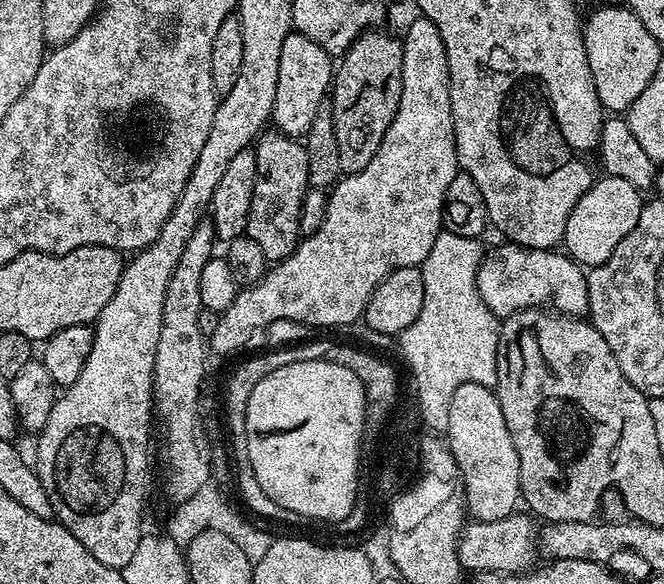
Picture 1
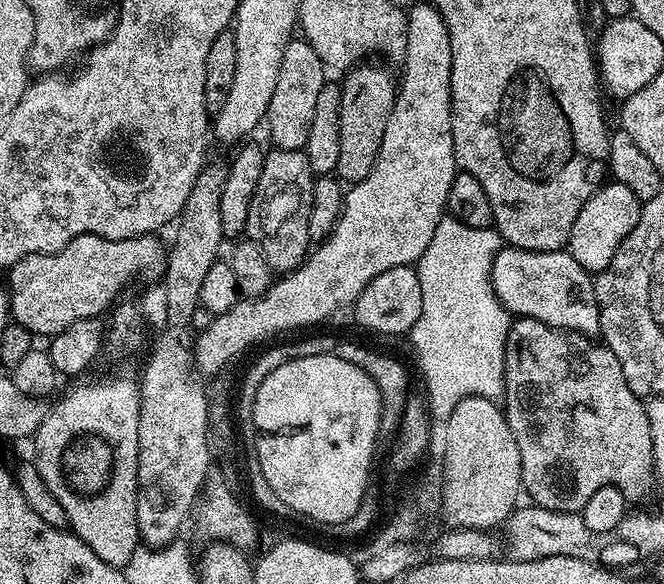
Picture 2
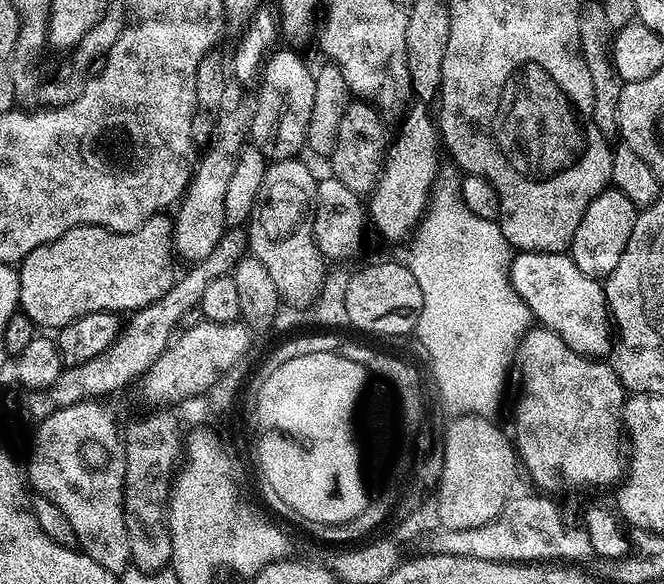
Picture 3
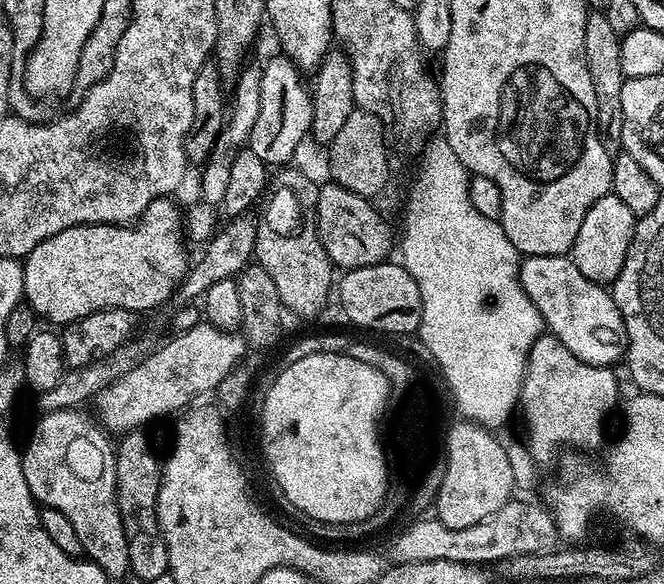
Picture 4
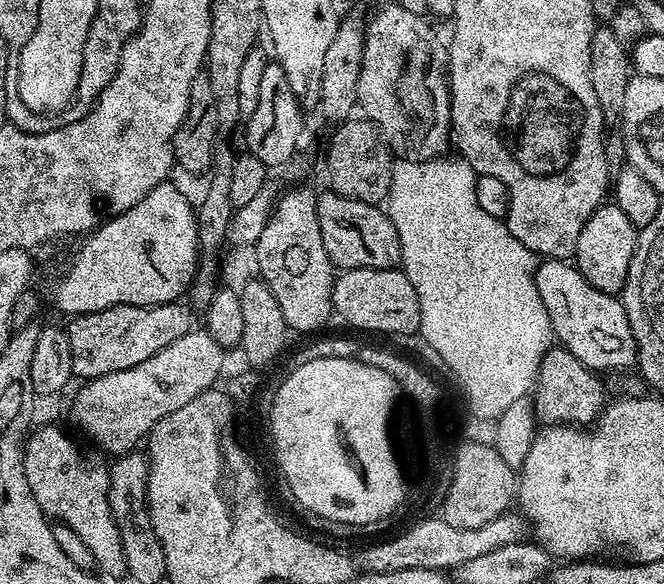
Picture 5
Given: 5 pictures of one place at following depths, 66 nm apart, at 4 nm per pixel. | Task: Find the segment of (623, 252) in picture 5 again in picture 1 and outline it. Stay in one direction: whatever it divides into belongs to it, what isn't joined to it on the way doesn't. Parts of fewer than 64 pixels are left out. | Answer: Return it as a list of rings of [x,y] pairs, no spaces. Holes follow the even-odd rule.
[[[607,174],[601,177],[601,180],[600,177],[593,179],[586,194],[578,198],[578,206],[570,210],[570,222],[566,222],[562,241],[563,251],[588,270],[606,262],[606,258],[614,254],[618,242],[638,226],[638,218],[646,203],[645,197],[640,197],[643,196],[641,189],[630,186],[630,182]]]

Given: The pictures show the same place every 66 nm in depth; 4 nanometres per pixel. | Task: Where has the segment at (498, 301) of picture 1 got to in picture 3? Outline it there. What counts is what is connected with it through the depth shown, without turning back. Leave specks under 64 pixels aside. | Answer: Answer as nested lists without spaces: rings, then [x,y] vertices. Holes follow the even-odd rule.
[[[516,252],[508,269],[508,281],[518,298],[532,311],[533,317],[551,332],[557,332],[566,346],[583,356],[604,358],[611,353],[614,343],[614,325],[608,314],[604,285],[597,277],[582,274],[571,255],[562,252]]]

